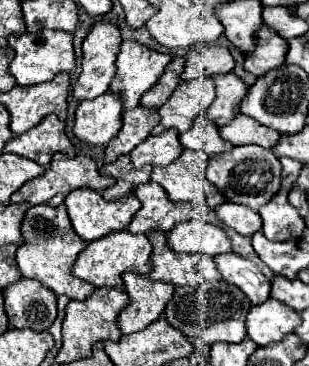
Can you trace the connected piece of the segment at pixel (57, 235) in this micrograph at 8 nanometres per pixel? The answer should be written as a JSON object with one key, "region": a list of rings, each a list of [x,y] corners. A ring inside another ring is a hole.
{"region":[[[48,204],[30,206],[22,220],[22,238],[24,242],[16,250],[16,264],[22,276],[38,280],[42,286],[50,288],[58,296],[66,294],[72,300],[84,300],[86,296],[90,296],[94,286],[72,276],[70,264],[74,264],[76,256],[86,248],[86,242],[80,240],[80,236],[74,232],[64,204],[56,208]]]}

